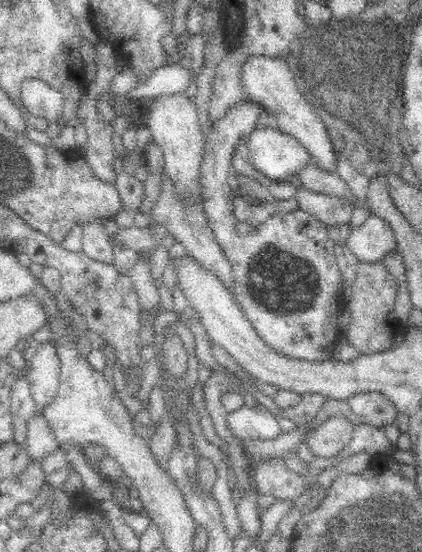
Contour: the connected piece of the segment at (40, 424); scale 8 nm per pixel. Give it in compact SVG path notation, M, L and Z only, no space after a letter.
M36 409L36 413L28 419L24 446L29 459L46 460L50 454L57 452L59 443L48 420L43 416L42 409Z

